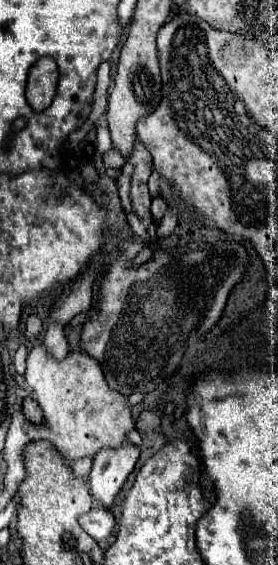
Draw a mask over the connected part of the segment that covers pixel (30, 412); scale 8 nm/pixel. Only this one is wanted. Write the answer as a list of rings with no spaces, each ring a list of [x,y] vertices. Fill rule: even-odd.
[[[25,398],[25,400],[23,400],[23,414],[25,414],[25,418],[29,418],[31,422],[41,422],[41,418],[43,418],[41,408],[39,408],[39,404],[37,404],[33,398]]]

